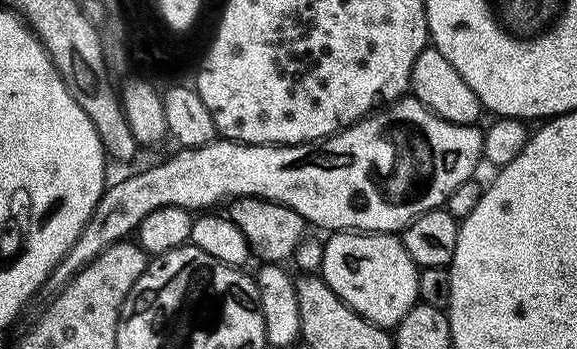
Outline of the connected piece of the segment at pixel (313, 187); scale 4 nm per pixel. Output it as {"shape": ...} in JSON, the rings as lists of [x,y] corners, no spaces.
{"shape":[[[403,98],[387,103],[381,110],[375,110],[369,116],[363,116],[361,120],[357,120],[355,124],[348,126],[342,132],[329,136],[327,140],[315,140],[313,144],[240,144],[237,140],[215,138],[210,144],[205,144],[199,148],[178,150],[178,153],[171,160],[166,160],[163,164],[154,164],[151,168],[144,169],[143,172],[134,172],[131,176],[126,176],[123,180],[116,181],[115,184],[113,181],[103,191],[100,202],[96,202],[96,206],[84,226],[84,230],[78,235],[76,242],[68,250],[66,257],[62,259],[62,263],[54,267],[49,283],[51,285],[58,284],[57,286],[69,284],[78,275],[78,271],[84,266],[88,266],[88,262],[92,262],[101,252],[108,250],[108,246],[118,243],[119,240],[127,239],[131,233],[138,229],[140,222],[144,222],[144,218],[148,214],[152,214],[152,210],[160,210],[164,206],[177,206],[177,208],[185,208],[187,210],[210,210],[213,209],[210,208],[213,204],[218,204],[221,200],[229,202],[237,200],[239,196],[258,196],[262,200],[274,200],[277,204],[283,204],[292,210],[296,210],[296,214],[304,217],[307,225],[313,227],[315,224],[318,228],[330,228],[329,230],[357,230],[371,234],[401,233],[402,229],[413,222],[420,214],[430,212],[434,208],[443,207],[448,194],[452,194],[452,190],[456,190],[456,186],[460,186],[460,182],[469,180],[475,175],[474,171],[477,170],[478,163],[482,164],[484,160],[482,155],[482,137],[483,129],[481,127],[473,124],[453,124],[444,118],[440,118],[434,112],[428,111],[419,100]]]}

